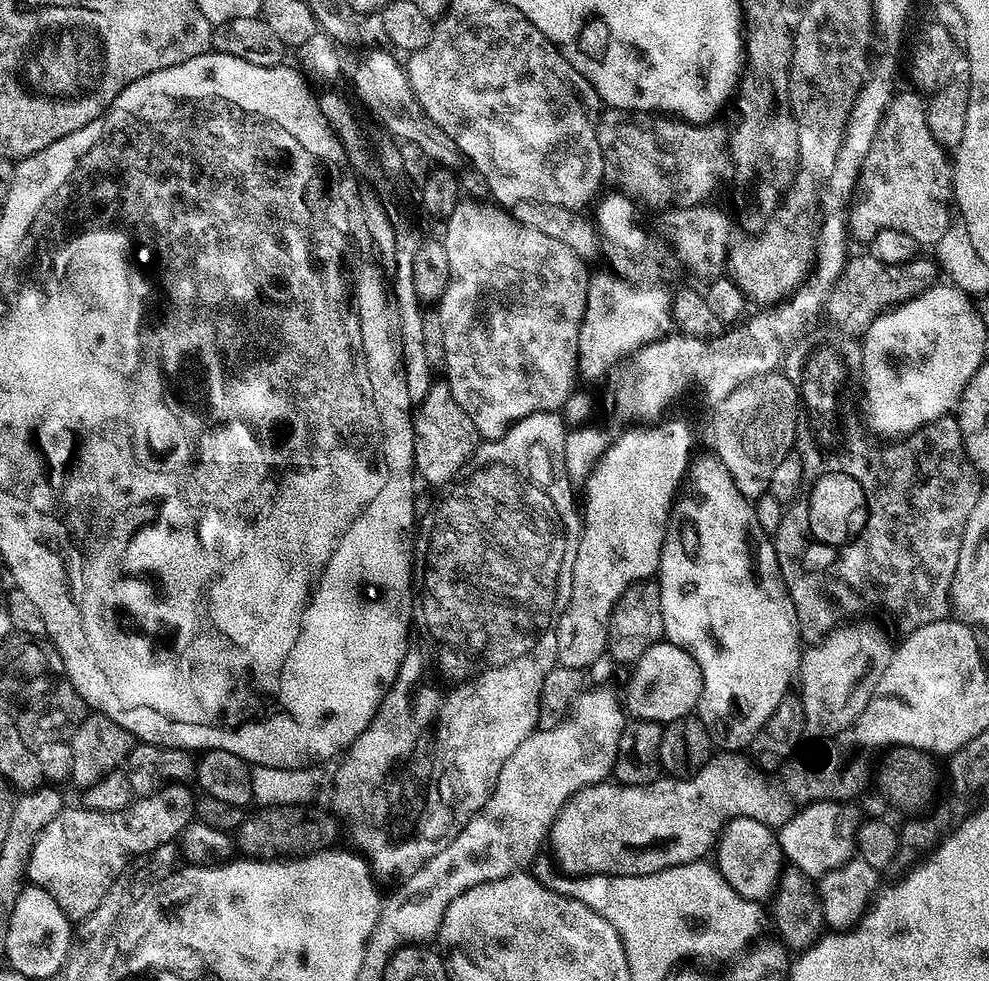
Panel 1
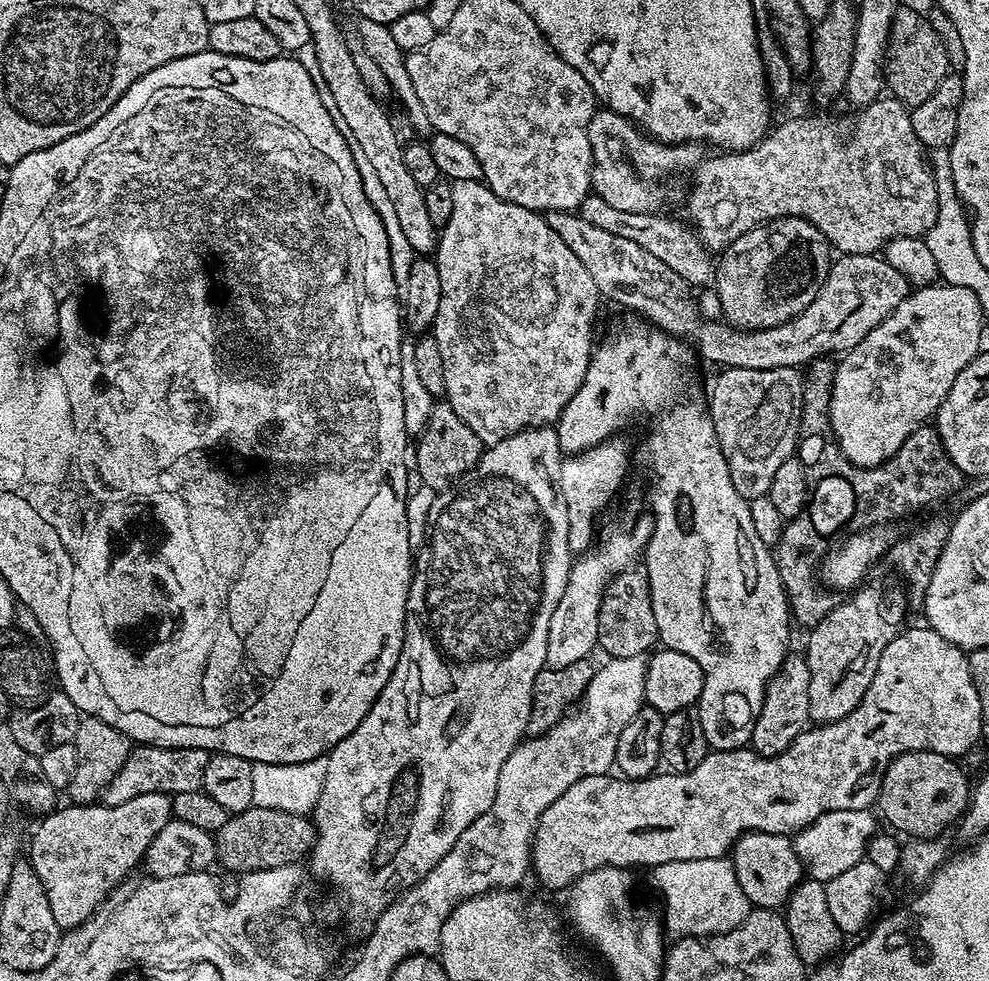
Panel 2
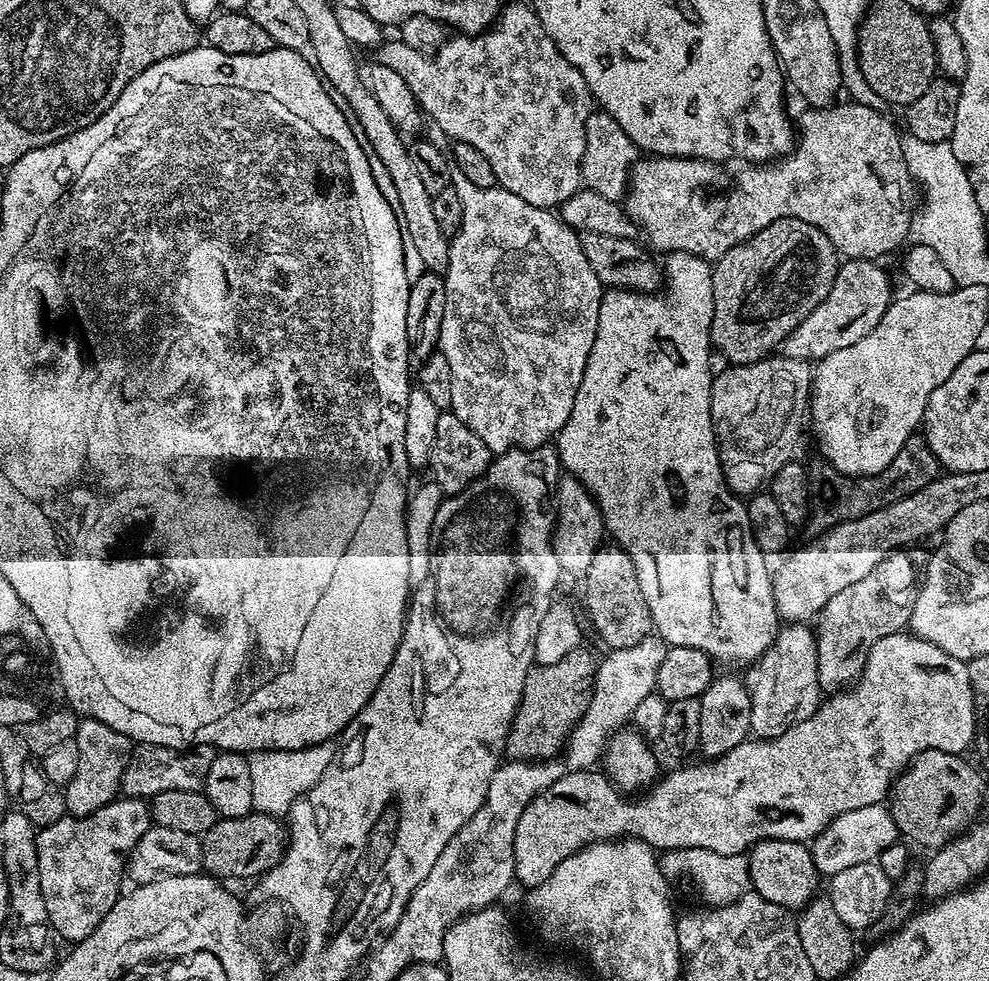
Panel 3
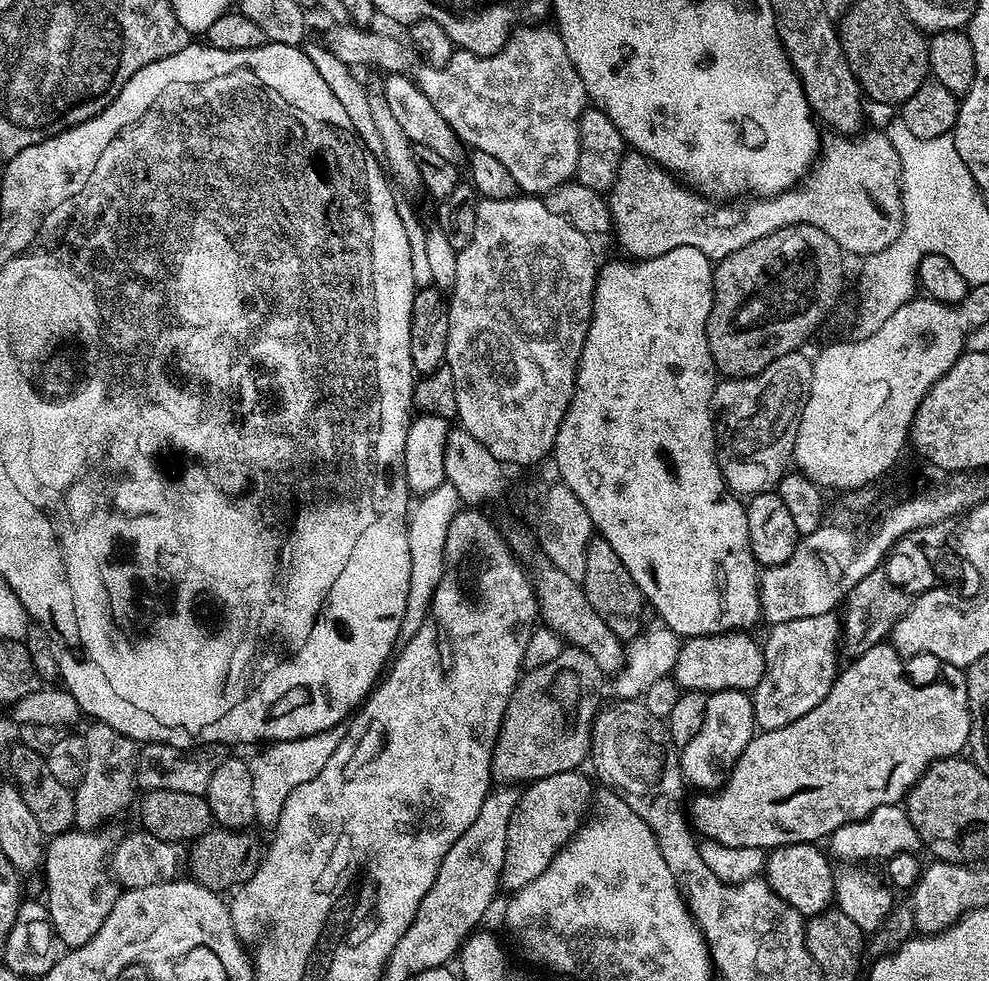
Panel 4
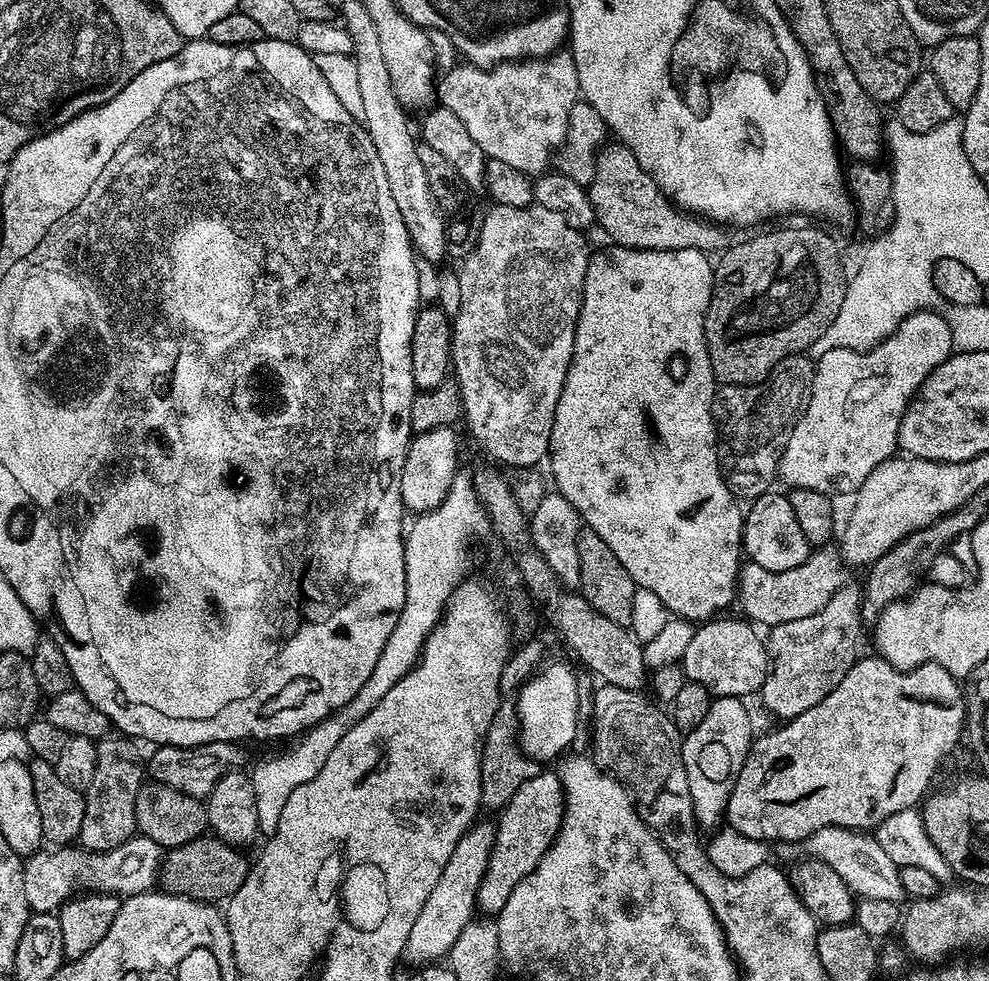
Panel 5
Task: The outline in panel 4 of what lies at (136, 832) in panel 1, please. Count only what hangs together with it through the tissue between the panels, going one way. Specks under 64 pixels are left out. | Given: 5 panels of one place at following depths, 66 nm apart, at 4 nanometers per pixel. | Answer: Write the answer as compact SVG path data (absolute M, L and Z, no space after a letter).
M109 822L99 830L69 830L47 841L42 865L44 888L48 891L46 907L56 939L65 949L86 946L120 896L122 889L110 871L111 854L126 835L118 825Z

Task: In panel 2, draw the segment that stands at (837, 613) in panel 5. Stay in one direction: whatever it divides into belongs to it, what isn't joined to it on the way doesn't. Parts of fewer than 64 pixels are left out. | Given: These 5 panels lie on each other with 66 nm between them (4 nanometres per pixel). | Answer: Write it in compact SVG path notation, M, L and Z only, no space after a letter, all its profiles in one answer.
M803 655L785 656L782 666L768 681L762 710L757 714L750 747L761 756L776 756L804 731L810 720L810 666Z

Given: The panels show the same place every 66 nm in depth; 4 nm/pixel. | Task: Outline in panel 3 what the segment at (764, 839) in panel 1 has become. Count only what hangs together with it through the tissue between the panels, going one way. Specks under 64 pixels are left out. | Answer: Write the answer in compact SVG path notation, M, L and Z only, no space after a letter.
M760 840L747 853L748 882L751 891L758 893L766 902L789 910L801 910L817 895L816 887L822 884L820 871L812 857L811 847L798 840Z

